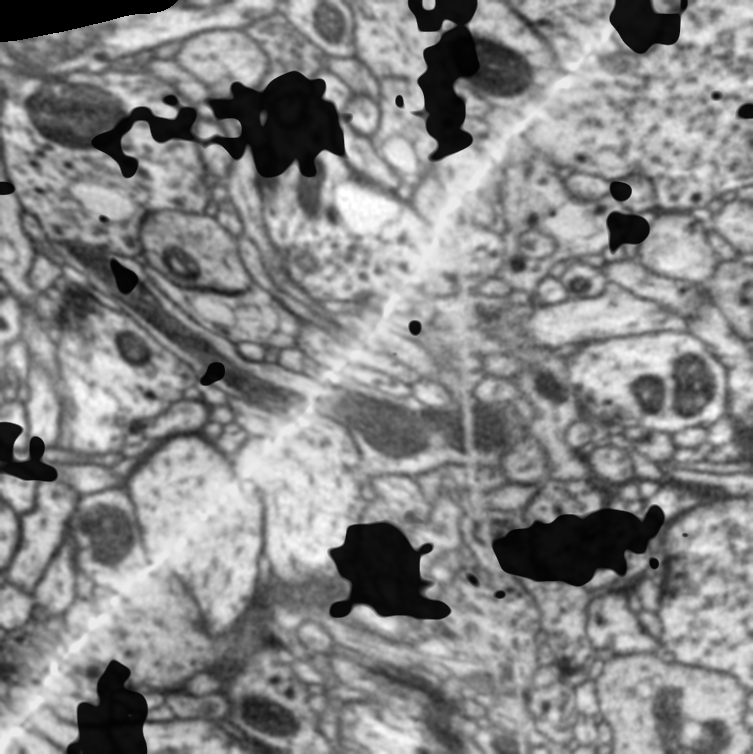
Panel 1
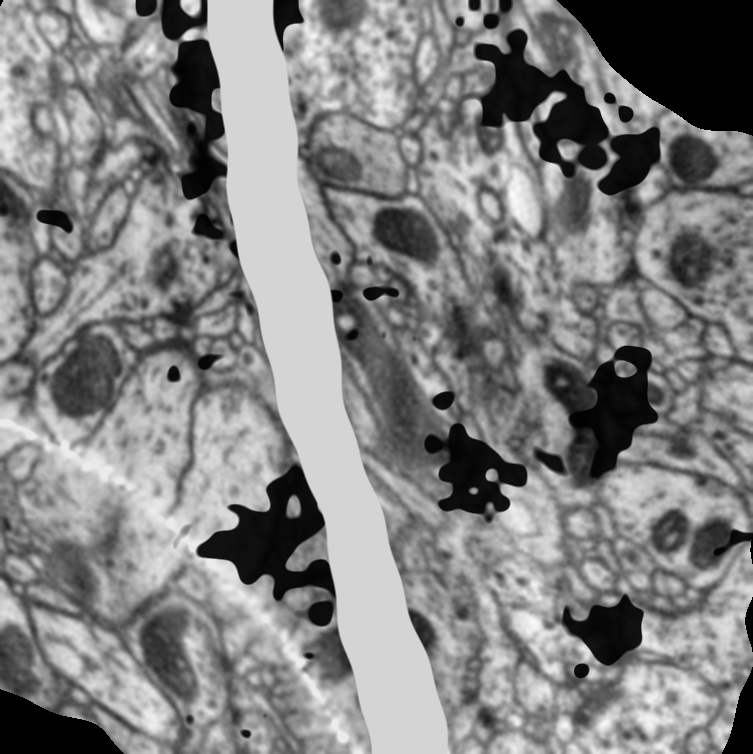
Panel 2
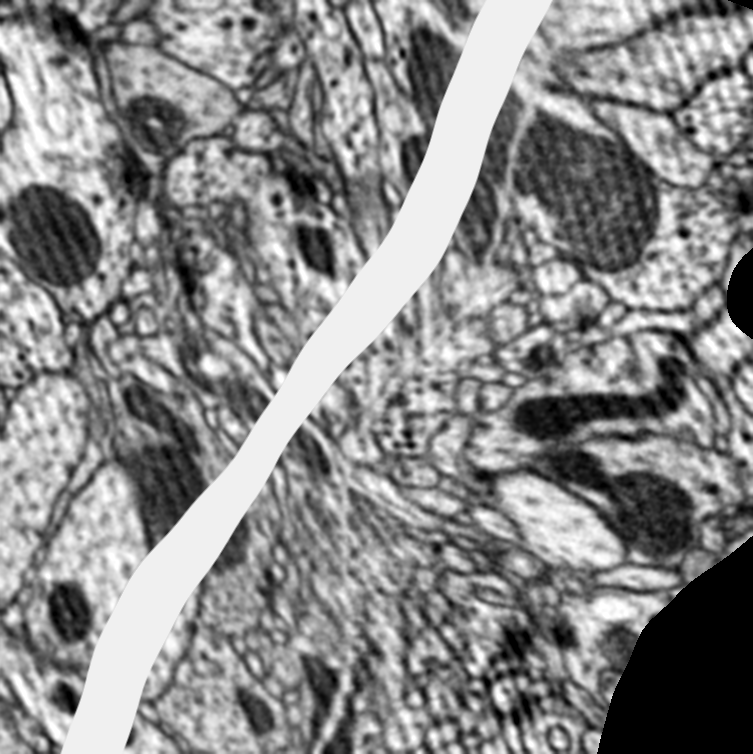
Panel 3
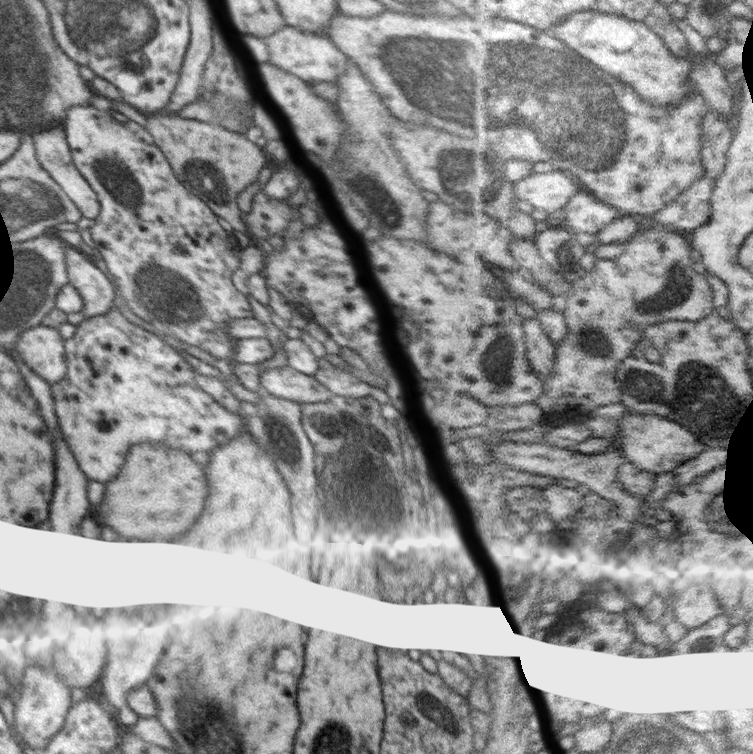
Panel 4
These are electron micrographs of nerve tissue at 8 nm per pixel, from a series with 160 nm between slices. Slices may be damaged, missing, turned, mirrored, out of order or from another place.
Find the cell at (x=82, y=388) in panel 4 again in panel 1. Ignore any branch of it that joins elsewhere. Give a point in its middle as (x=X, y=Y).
(x=107, y=538)

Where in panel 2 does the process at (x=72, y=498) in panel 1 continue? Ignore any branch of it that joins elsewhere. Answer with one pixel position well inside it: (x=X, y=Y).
(x=164, y=257)

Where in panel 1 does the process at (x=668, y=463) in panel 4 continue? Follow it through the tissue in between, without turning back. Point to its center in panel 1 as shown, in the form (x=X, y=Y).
(x=668, y=380)

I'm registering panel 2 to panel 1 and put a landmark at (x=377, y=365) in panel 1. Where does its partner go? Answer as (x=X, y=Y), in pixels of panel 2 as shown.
(x=446, y=370)

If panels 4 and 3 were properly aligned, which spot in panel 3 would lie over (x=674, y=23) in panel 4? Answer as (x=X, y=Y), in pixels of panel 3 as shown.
(x=738, y=163)

